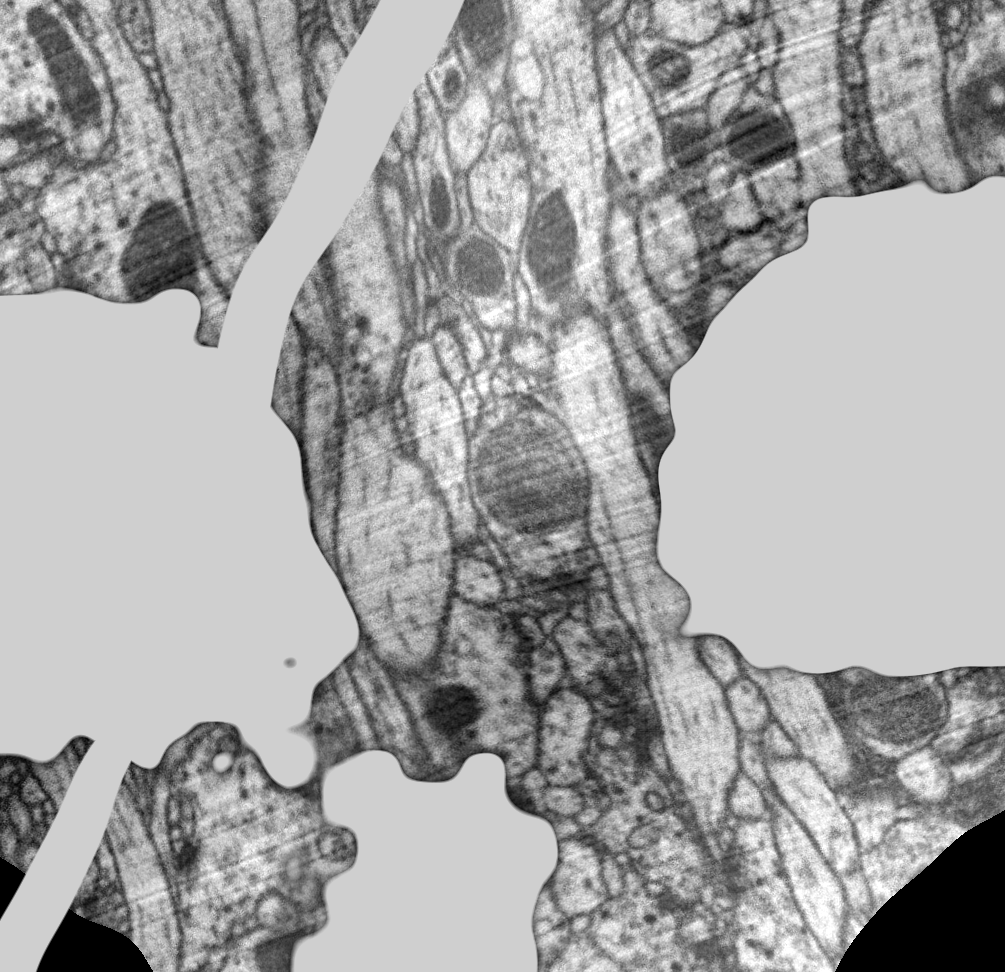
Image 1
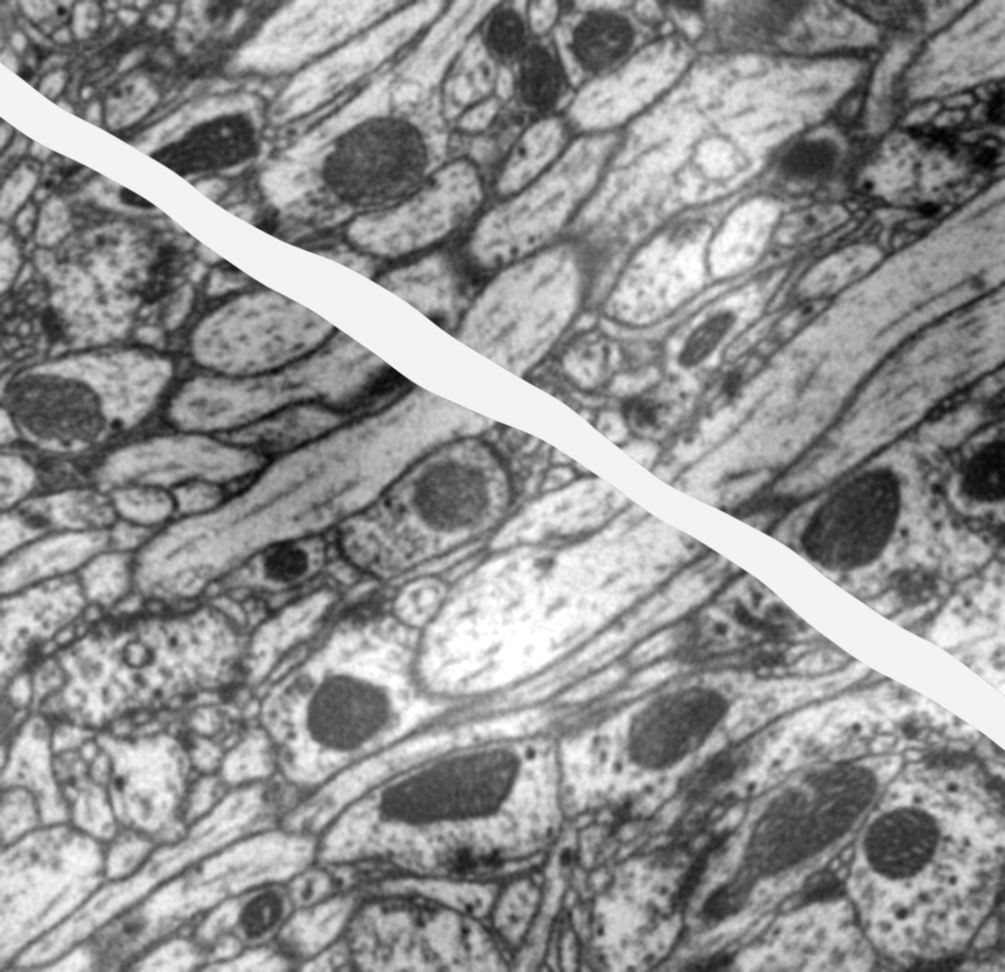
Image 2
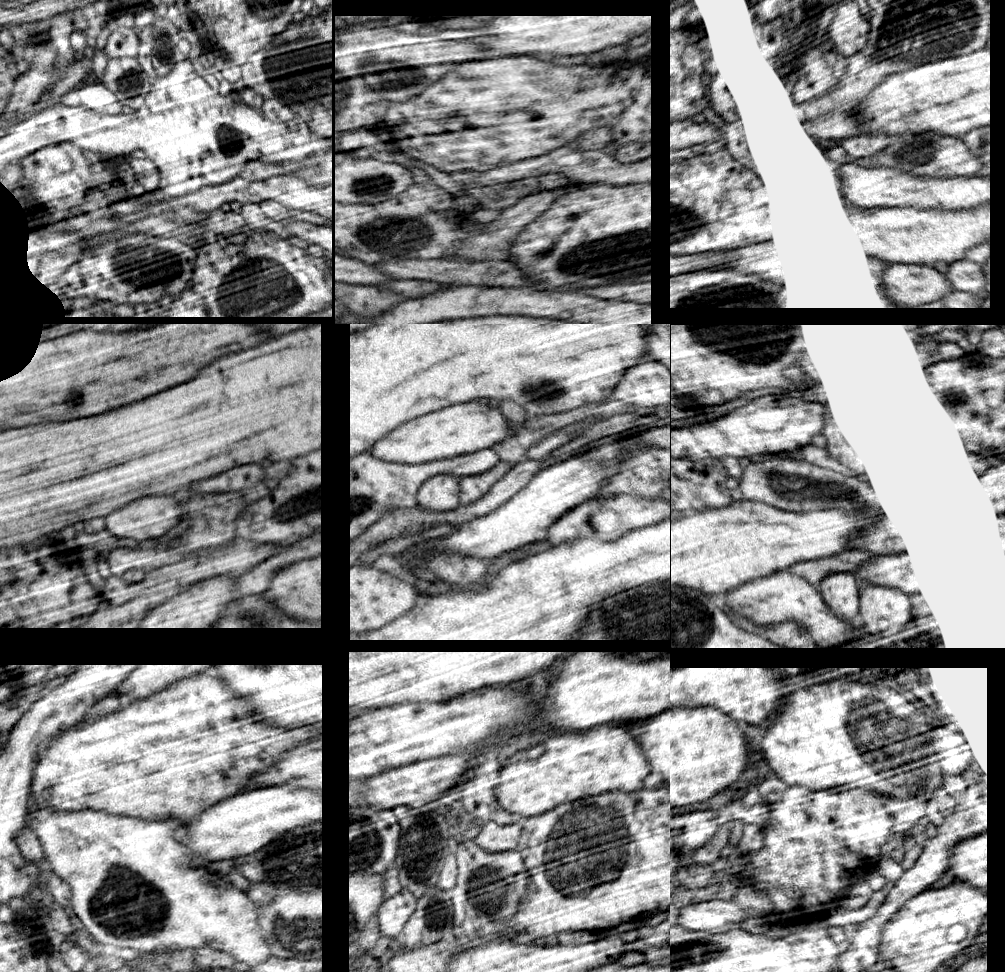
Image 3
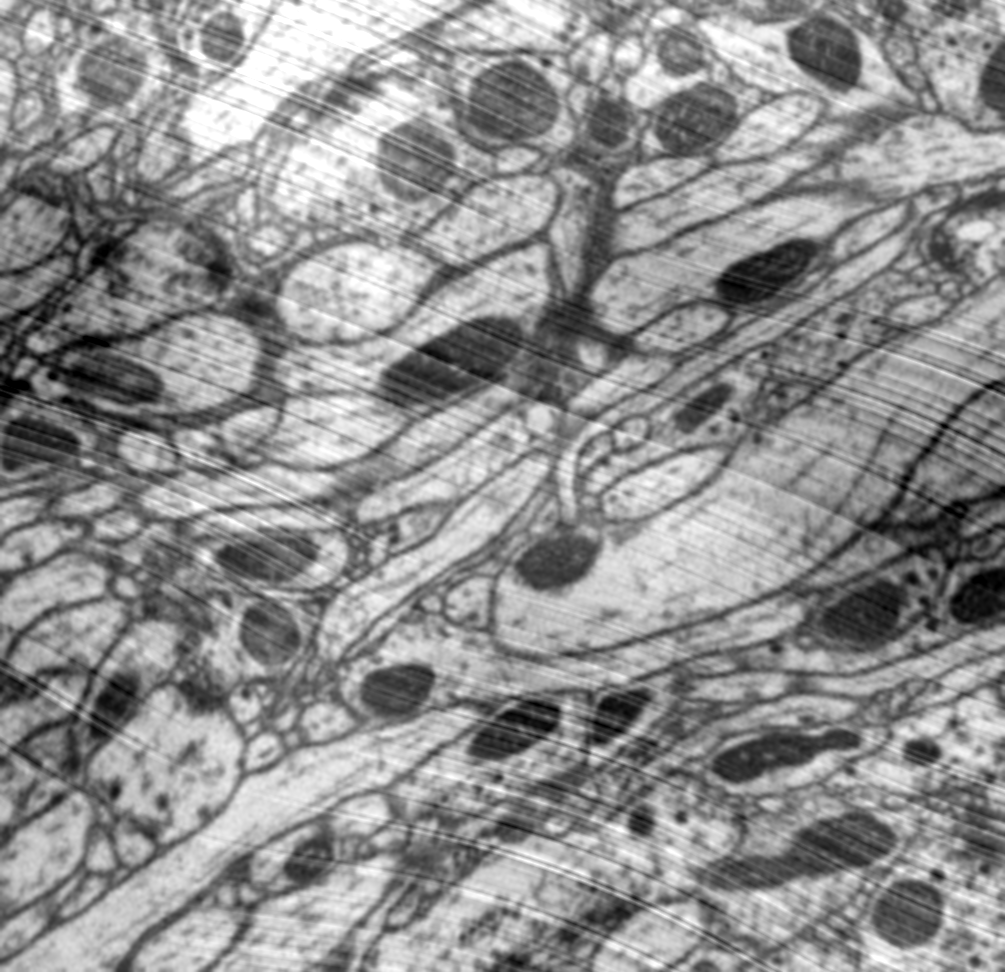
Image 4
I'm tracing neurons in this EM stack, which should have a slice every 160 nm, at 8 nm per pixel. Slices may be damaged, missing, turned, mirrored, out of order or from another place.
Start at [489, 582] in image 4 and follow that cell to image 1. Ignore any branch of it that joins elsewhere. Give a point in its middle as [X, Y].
[476, 581]

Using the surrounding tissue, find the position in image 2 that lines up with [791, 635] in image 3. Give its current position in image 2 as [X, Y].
[221, 434]

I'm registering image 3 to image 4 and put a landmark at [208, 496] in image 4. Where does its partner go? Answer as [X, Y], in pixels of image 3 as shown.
[857, 562]

